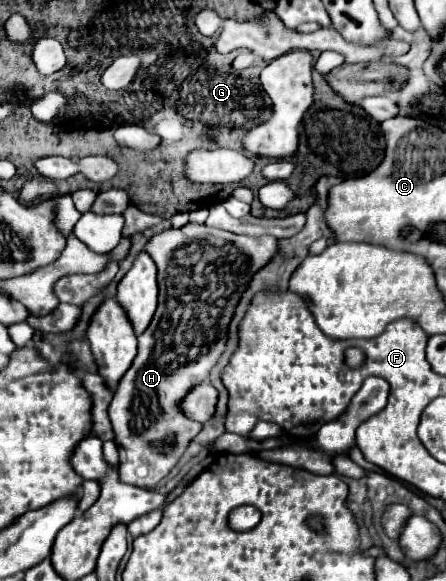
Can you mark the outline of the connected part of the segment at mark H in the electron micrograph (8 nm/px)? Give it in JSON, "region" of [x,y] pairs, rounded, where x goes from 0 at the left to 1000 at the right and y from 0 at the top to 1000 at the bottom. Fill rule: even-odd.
{"region":[[[417,384],[404,394],[372,394],[327,418],[323,429],[354,460],[354,532],[332,566],[318,577],[309,577],[309,611],[296,632],[269,652],[242,704],[260,749],[256,759],[269,780],[265,811],[278,831],[318,842],[350,838],[399,797],[426,756],[448,745],[453,728],[435,728],[417,721],[408,711],[399,711],[399,683],[426,673],[439,659],[453,659],[466,649],[471,635],[484,628],[489,614],[507,597],[507,563],[538,518],[538,508],[556,494],[561,473],[592,460],[596,446],[614,439],[614,418],[619,411],[610,404],[556,408],[444,384]]]}

